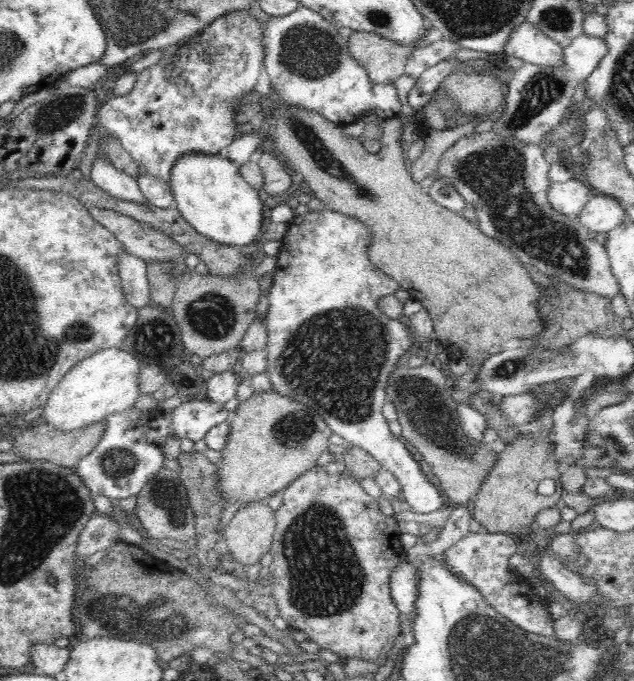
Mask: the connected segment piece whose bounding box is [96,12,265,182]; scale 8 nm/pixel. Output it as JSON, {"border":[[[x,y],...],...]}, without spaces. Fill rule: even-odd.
{"border":[[[232,12],[185,41],[163,48],[163,55],[157,64],[137,73],[136,82],[129,93],[111,98],[97,111],[96,122],[118,139],[131,158],[146,167],[150,176],[169,182],[172,166],[182,154],[219,154],[224,146],[229,146],[236,138],[234,107],[237,100],[258,88],[256,83],[265,55],[263,28],[254,14]]]}

